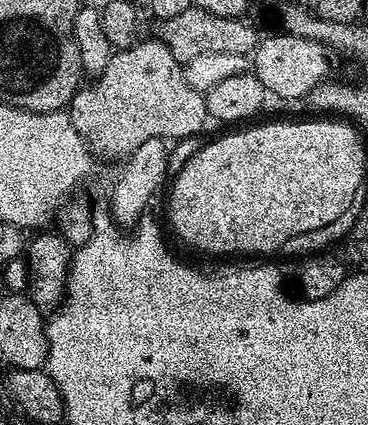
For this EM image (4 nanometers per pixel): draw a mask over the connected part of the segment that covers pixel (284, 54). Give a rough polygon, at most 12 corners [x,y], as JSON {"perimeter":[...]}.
{"perimeter":[[279,31],[250,65],[287,103],[326,81],[330,50]]}

